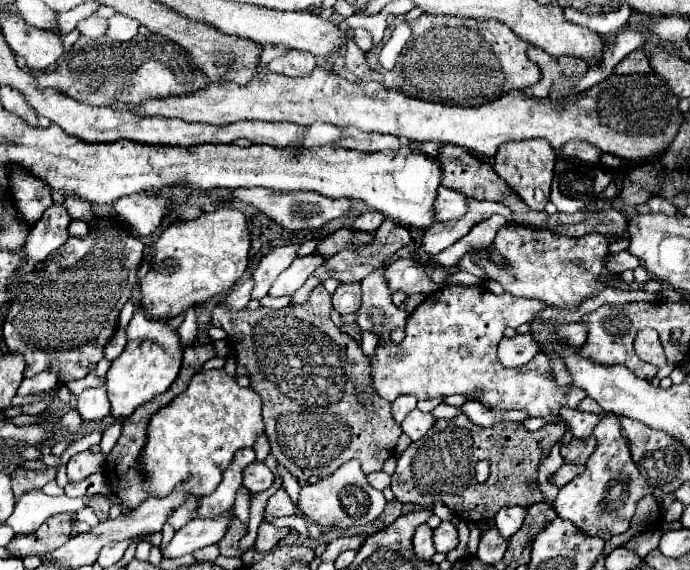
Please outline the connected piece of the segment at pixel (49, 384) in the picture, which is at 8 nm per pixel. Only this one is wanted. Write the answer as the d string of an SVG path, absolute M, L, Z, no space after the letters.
M43 370L39 374L35 374L33 378L25 378L23 384L19 386L17 394L19 396L27 396L27 394L39 394L45 390L57 390L61 386L59 374L51 372L51 370Z

